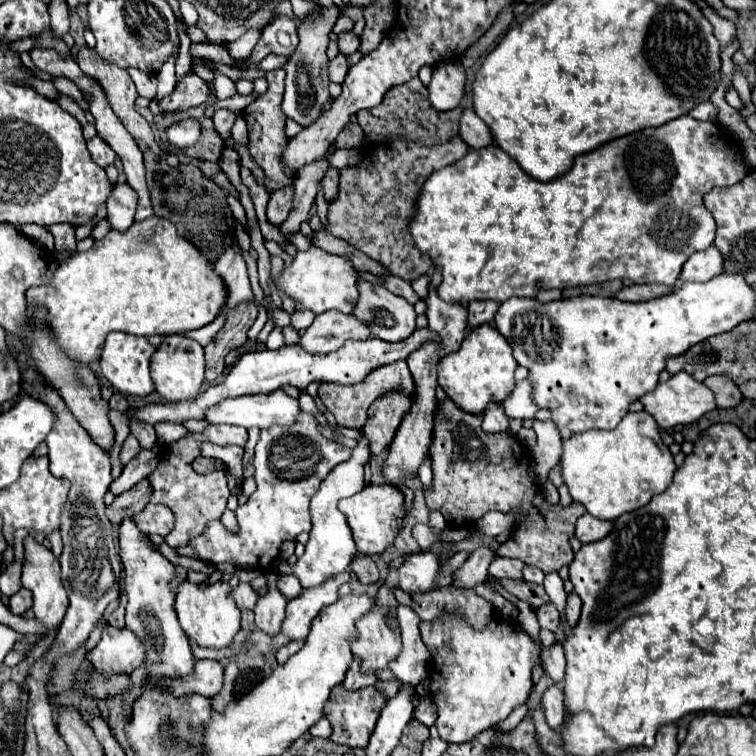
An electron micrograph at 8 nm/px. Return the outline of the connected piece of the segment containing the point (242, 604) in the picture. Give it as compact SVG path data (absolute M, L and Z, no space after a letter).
M243 582L231 590L231 596L235 598L239 610L253 610L253 606L257 602L257 594L251 588L251 584L243 584Z

